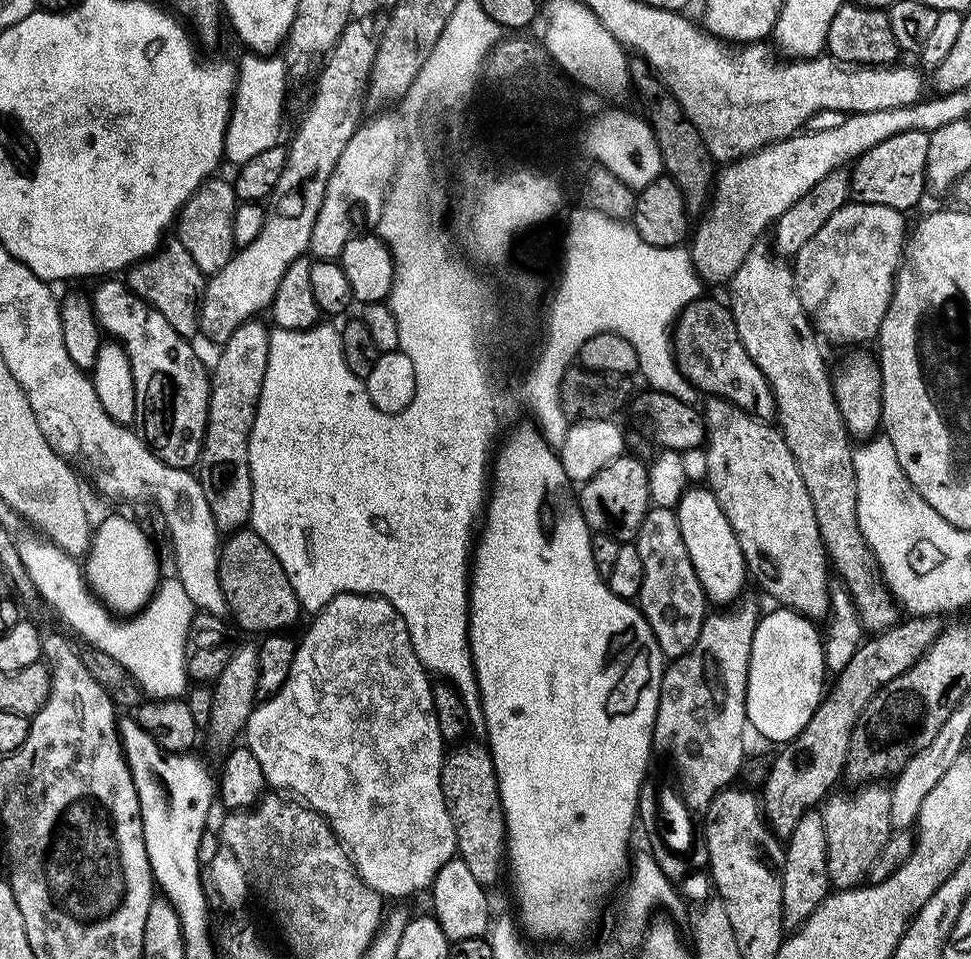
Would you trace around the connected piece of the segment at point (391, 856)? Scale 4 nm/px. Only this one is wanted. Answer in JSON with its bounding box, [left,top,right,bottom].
[242,592,456,897]

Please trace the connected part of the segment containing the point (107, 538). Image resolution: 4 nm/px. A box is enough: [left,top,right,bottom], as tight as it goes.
[82,516,162,614]

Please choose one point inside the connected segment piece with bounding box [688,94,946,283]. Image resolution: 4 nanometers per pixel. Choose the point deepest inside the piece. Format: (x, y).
(750, 193)

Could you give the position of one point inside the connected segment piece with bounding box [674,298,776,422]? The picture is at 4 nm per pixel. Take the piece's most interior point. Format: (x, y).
(709, 354)

